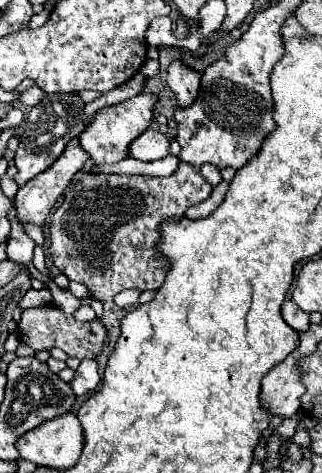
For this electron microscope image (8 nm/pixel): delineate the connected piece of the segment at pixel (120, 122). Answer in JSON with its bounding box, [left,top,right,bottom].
[80,94,158,164]

